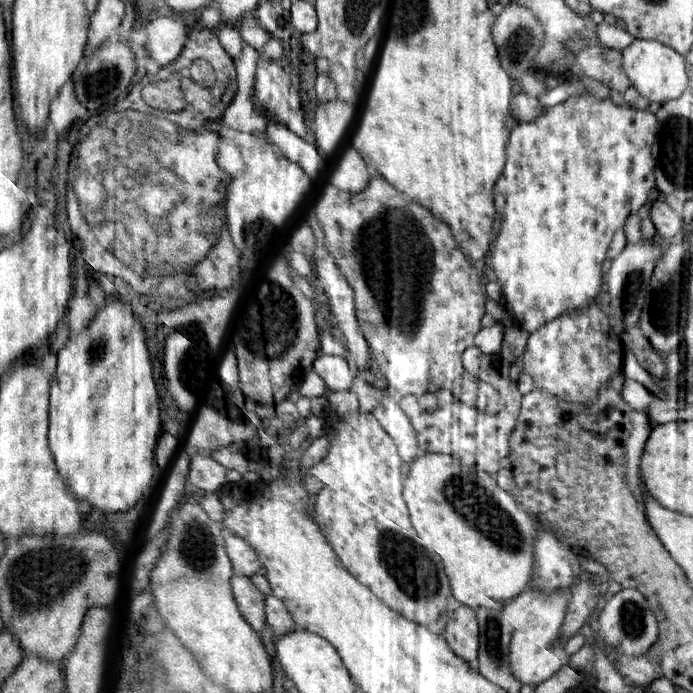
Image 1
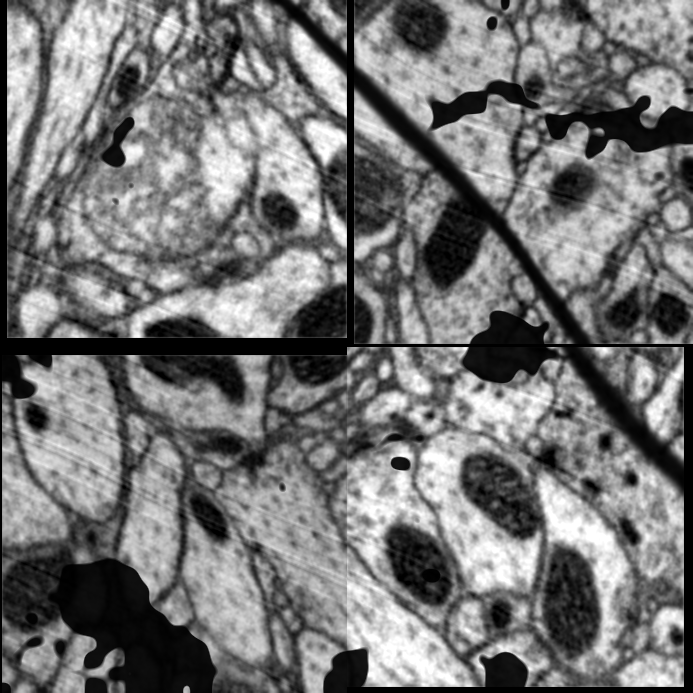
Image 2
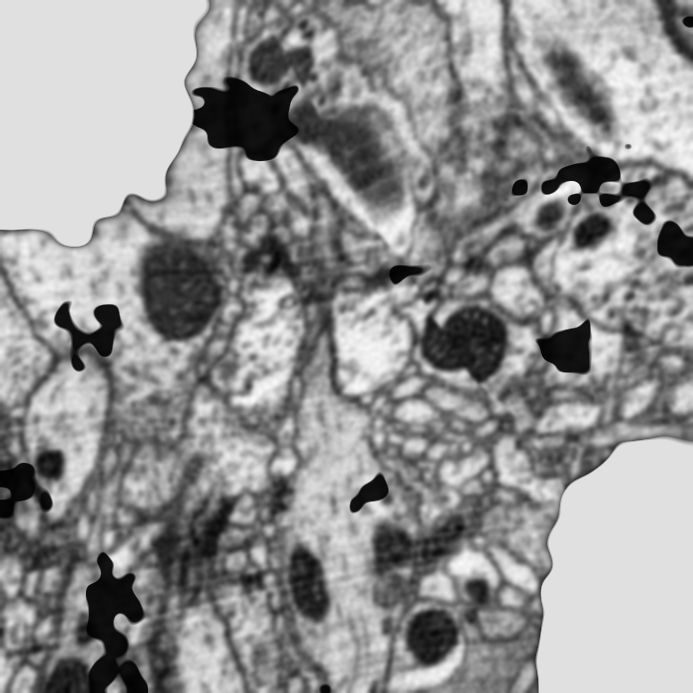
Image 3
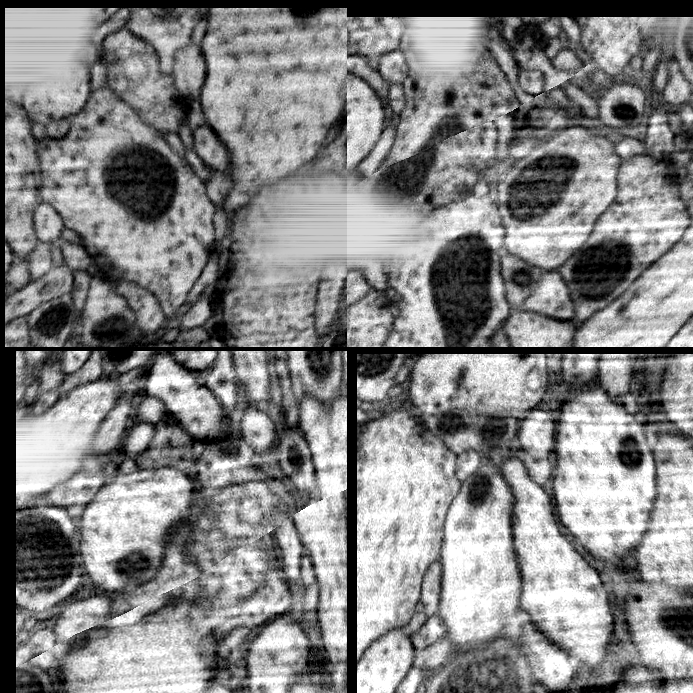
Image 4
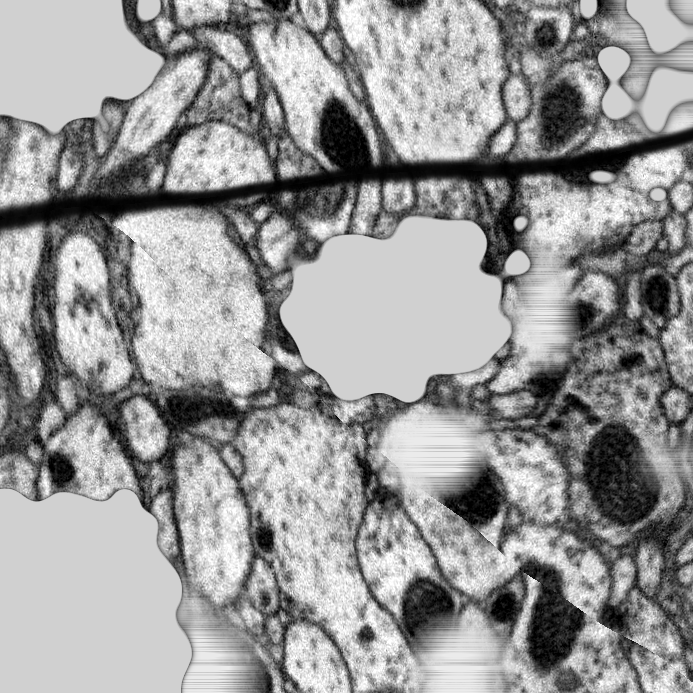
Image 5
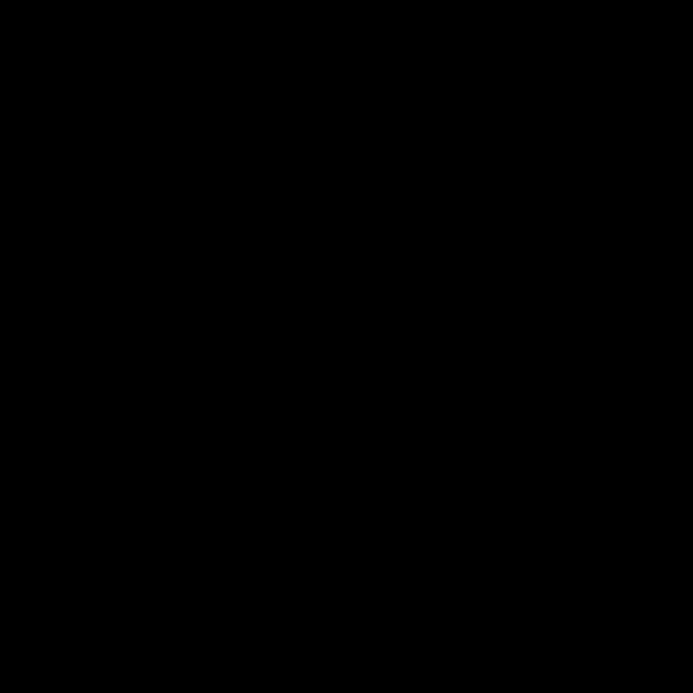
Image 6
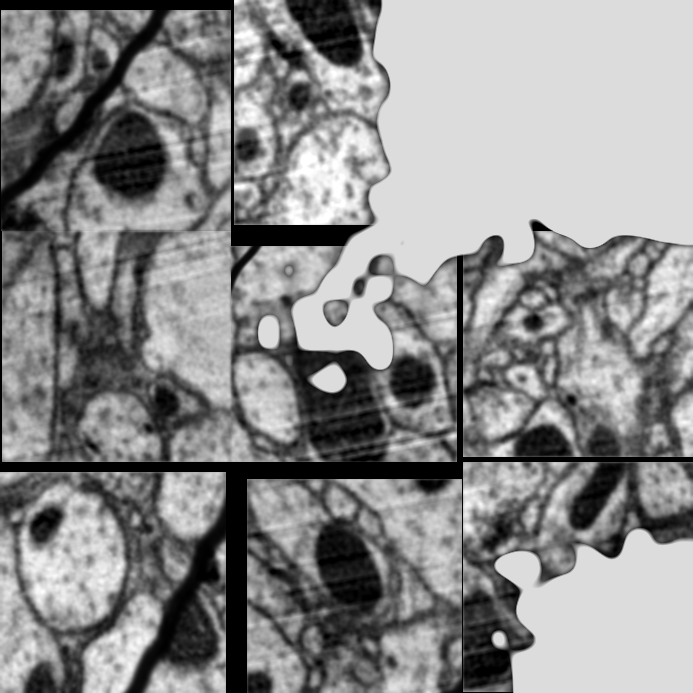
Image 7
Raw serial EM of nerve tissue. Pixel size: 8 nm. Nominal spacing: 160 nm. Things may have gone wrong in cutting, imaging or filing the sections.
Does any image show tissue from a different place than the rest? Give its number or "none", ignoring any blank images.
3

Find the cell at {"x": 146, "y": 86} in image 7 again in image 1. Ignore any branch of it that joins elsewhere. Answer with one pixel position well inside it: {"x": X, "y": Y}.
{"x": 661, "y": 74}

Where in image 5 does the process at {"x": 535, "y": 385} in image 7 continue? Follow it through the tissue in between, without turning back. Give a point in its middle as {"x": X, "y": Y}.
{"x": 529, "y": 363}

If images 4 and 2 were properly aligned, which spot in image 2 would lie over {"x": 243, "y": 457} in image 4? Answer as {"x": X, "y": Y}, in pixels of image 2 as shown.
{"x": 163, "y": 87}

